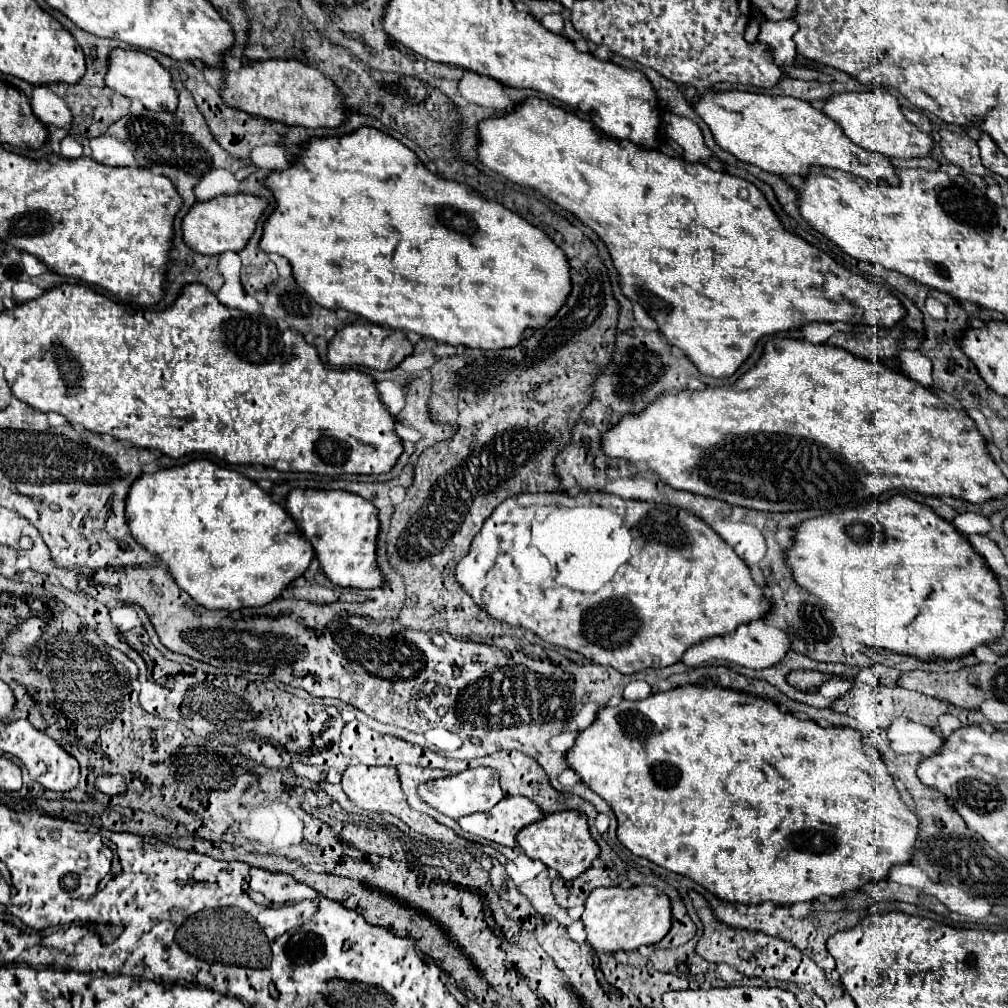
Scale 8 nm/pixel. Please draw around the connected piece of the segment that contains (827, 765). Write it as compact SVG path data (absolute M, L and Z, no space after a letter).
M682 686L668 692L654 692L646 700L622 700L618 706L606 706L600 710L598 720L590 728L582 730L576 744L568 750L566 762L598 796L612 806L618 818L618 840L632 854L642 856L670 872L682 874L712 892L716 898L732 904L754 906L772 902L776 906L790 906L796 902L814 902L820 896L838 898L844 892L858 890L868 882L882 882L888 878L892 866L910 862L918 834L918 816L900 798L894 778L888 774L882 758L872 758L866 752L862 734L858 730L844 726L824 728L814 720L800 720L790 712L782 712L778 704L760 696L750 696L728 688Z

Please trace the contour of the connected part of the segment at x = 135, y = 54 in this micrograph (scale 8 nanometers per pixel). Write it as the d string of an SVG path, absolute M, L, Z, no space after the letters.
M112 50L110 68L106 74L106 86L128 98L138 98L148 110L174 112L178 108L178 92L172 86L170 72L156 62L148 52L140 50Z

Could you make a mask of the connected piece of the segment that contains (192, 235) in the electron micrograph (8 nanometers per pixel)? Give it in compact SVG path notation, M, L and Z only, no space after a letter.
M242 192L216 196L206 202L196 202L182 222L184 242L198 254L218 256L228 250L240 252L246 246L246 242L250 240L250 236L256 228L256 222L260 218L260 214L266 210L266 206L268 206L268 202L264 198L258 198L252 194L242 194Z

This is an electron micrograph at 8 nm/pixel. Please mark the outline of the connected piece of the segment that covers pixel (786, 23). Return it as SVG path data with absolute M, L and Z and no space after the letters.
M764 20L760 22L760 34L758 34L758 42L766 44L772 50L772 62L784 70L788 66L796 66L796 44L792 40L794 32L798 30L798 24L794 20L780 20L780 22L772 22L772 20Z

